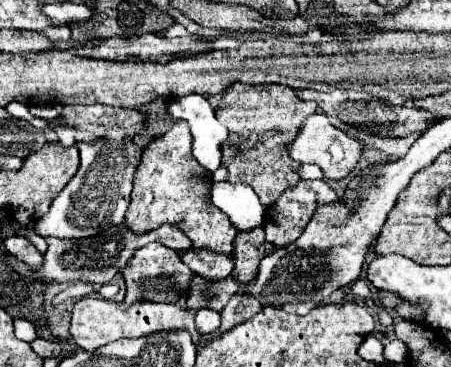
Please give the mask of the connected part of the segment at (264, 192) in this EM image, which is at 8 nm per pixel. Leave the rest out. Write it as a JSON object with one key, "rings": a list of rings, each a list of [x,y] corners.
{"rings":[[[234,83],[226,91],[216,111],[218,121],[230,131],[230,139],[222,149],[222,163],[228,167],[228,181],[248,183],[260,197],[260,203],[270,207],[282,191],[300,181],[300,177],[294,173],[298,163],[288,155],[288,143],[298,133],[300,123],[314,111],[316,103],[298,99],[292,87]]]}

